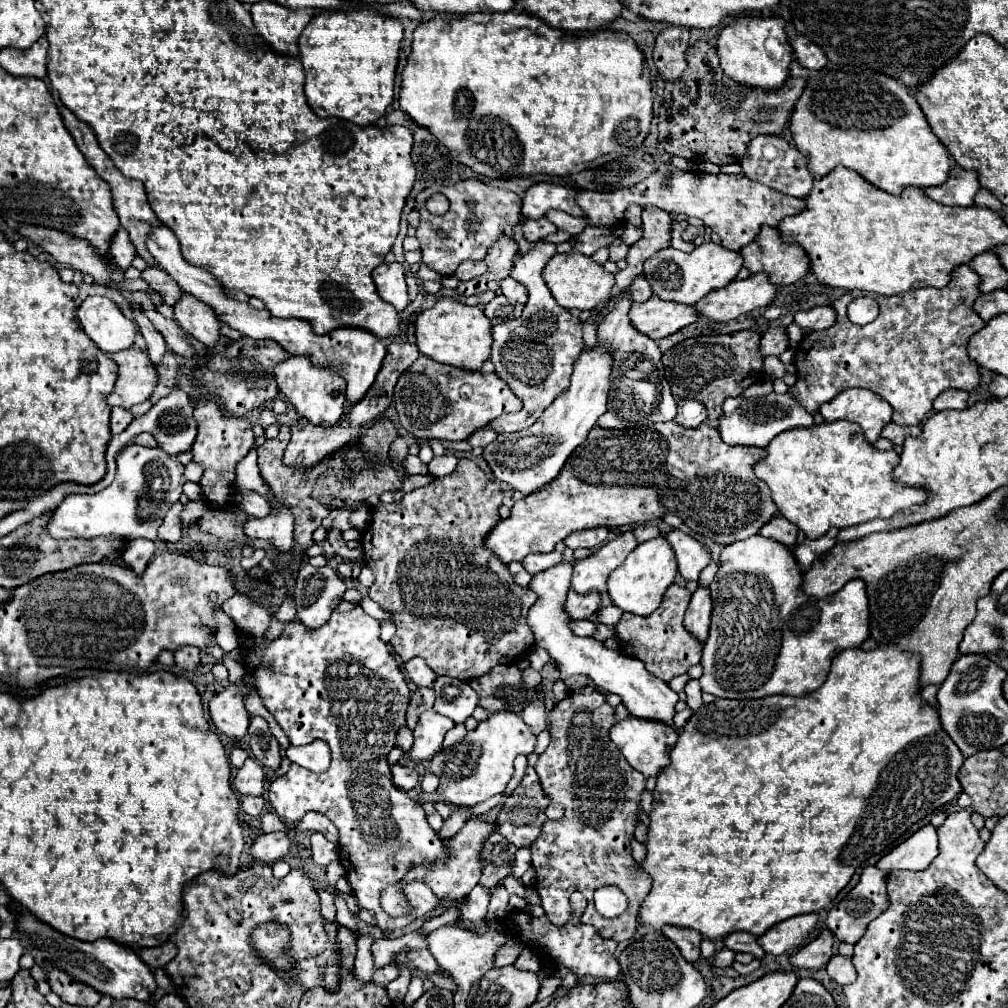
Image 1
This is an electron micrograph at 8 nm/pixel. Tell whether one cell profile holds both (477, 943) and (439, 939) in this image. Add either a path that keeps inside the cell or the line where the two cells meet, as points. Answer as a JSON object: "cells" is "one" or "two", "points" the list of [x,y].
{"cells":"one","points":[[458,935]]}

